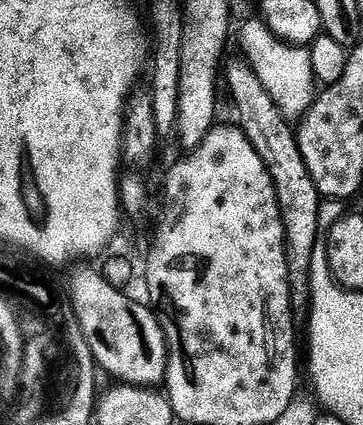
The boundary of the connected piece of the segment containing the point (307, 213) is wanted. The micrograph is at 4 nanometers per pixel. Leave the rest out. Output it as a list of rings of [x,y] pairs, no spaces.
[[[245,60],[233,62],[224,67],[223,82],[229,85],[229,94],[237,105],[239,125],[249,137],[255,152],[263,160],[273,177],[273,187],[277,193],[277,203],[281,209],[281,219],[285,229],[285,255],[289,261],[289,289],[293,300],[293,313],[308,315],[309,277],[313,274],[313,253],[317,250],[317,233],[321,230],[321,205],[323,199],[317,185],[307,172],[307,164],[301,155],[301,145],[297,143],[297,133],[288,118],[275,104],[269,92],[260,83],[259,76]]]

